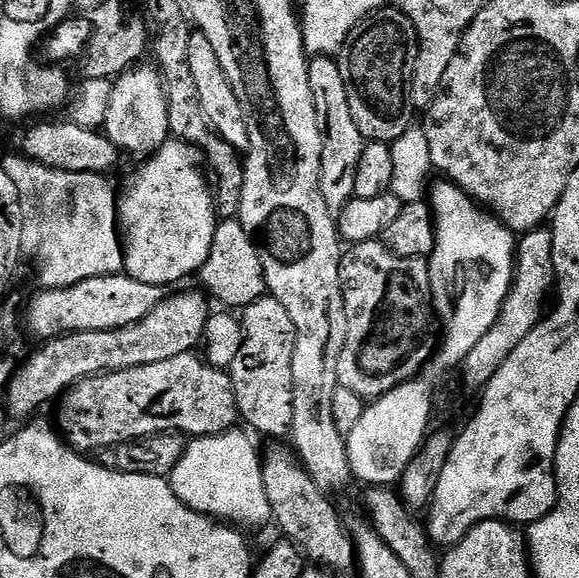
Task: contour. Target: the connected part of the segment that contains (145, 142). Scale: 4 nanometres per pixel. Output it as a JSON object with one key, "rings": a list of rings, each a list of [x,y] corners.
{"rings":[[[142,67],[123,71],[122,75],[113,81],[114,89],[108,104],[104,135],[123,153],[135,152],[136,155],[145,157],[157,152],[158,147],[166,143],[170,136],[170,102],[166,99],[163,77],[153,67]]]}

